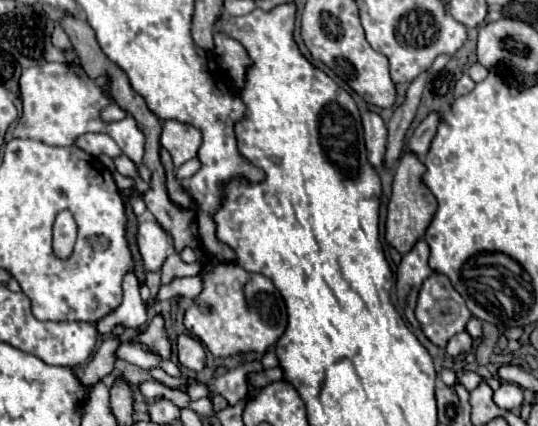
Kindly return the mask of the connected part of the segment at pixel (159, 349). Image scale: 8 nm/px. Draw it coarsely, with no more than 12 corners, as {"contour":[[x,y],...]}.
{"contour":[[156,314],[130,342],[170,360],[172,344],[164,316]]}

